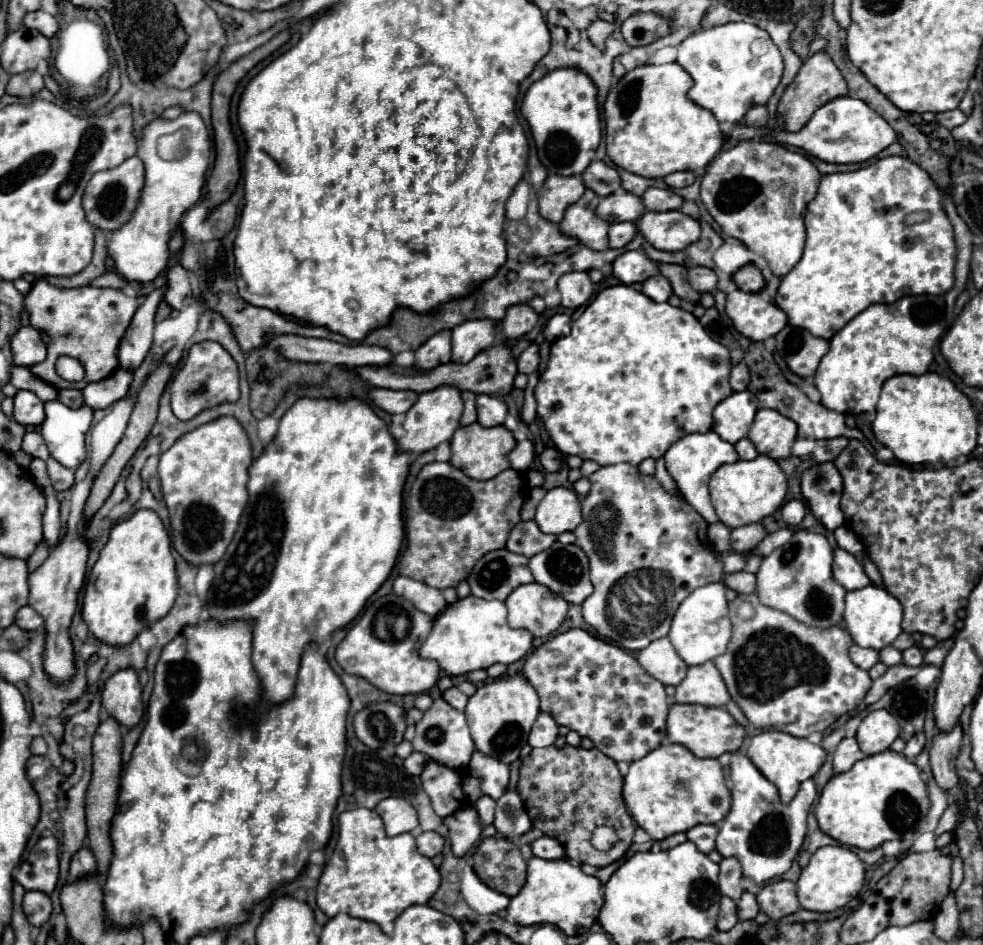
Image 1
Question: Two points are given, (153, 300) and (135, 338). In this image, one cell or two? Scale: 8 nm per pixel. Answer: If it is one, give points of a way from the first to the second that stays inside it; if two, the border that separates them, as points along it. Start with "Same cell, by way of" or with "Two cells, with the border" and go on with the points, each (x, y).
Same cell, by way of (142, 319)

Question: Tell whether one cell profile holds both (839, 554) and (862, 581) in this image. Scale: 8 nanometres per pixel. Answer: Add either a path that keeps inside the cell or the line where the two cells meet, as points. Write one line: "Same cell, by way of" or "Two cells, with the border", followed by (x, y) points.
Same cell, by way of (850, 577)

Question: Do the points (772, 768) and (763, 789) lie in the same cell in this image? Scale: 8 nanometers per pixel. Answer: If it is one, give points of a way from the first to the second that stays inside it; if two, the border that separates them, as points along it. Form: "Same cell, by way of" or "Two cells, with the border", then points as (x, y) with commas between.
Two cells, with the border (748, 756), (752, 763), (758, 767), (760, 773), (777, 787), (782, 803), (787, 804)

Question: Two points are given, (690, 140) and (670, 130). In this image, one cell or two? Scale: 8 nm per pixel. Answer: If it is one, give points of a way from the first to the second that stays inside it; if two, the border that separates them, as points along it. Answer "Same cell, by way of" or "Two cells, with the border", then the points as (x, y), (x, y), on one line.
Same cell, by way of (675, 141)

